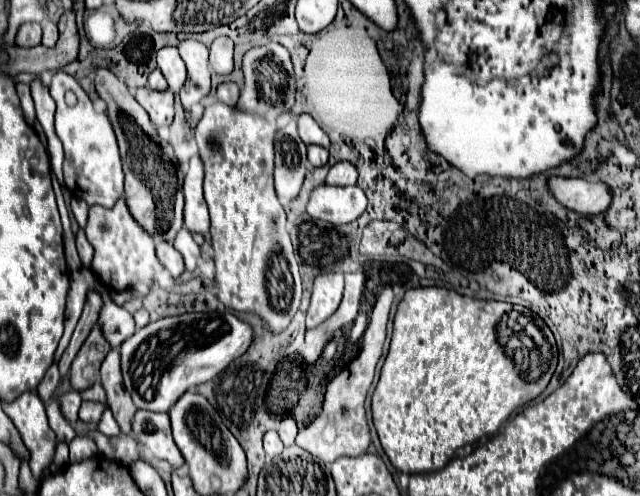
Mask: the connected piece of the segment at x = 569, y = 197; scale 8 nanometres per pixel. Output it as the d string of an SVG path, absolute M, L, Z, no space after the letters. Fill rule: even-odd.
M551 178L549 180L549 186L551 186L551 192L553 196L565 206L565 208L571 208L579 214L603 214L609 206L611 206L611 188L607 188L607 184L603 184L601 180L583 180L583 178Z

